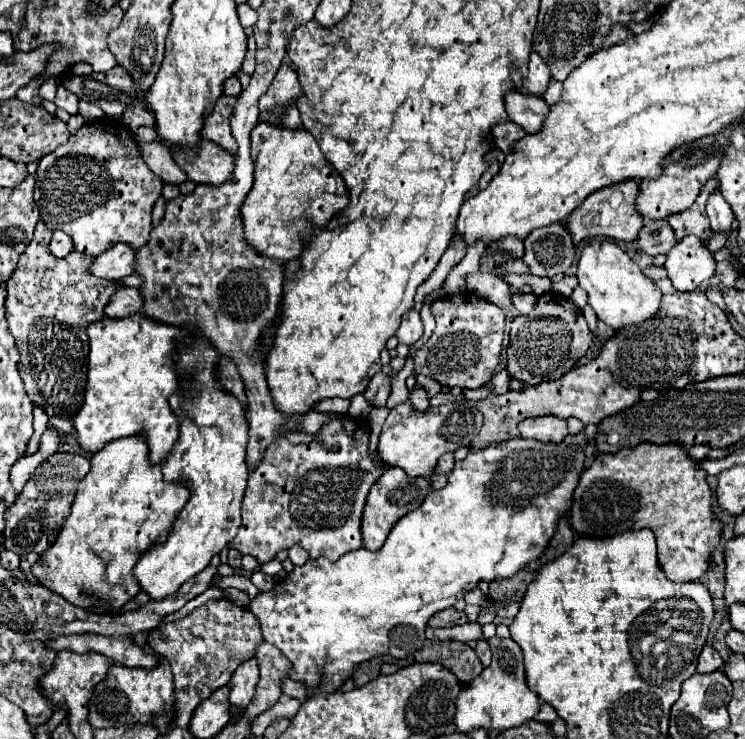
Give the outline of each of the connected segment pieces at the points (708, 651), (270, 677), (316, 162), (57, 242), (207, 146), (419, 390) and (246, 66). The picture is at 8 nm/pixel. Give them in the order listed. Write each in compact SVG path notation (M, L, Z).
M704 646L702 652L700 652L700 658L698 658L698 668L696 672L714 672L714 670L720 670L724 664L724 660L720 658L720 654L712 648L712 646Z
M268 642L256 648L256 660L260 666L260 682L256 686L252 702L244 708L244 714L250 720L276 704L282 694L280 680L288 674L288 660L284 658L284 654L280 654L280 650L276 650L276 646Z
M260 122L252 130L250 140L250 150L254 156L254 186L240 208L240 218L244 222L244 240L248 242L248 246L252 246L254 252L284 264L286 260L298 258L300 250L304 248L304 242L312 234L312 228L324 228L336 212L348 206L348 192L340 174L336 174L336 170L324 158L318 142L310 134L306 134L304 128L286 130L272 128Z
M56 230L52 234L52 240L48 244L48 250L50 250L52 256L64 258L64 256L68 256L74 250L74 246L72 246L72 240L68 238L68 234L64 234L62 230Z
M200 140L196 148L188 150L176 147L169 149L172 150L174 162L194 184L222 184L234 170L234 156L208 140Z
M416 386L412 392L410 392L410 404L414 406L414 410L418 410L418 412L424 412L424 410L428 410L428 404L430 404L430 398L428 398L428 394L426 394L426 390L422 388L422 386Z
M248 30L248 52L246 52L246 58L244 58L240 70L244 74L252 74L252 70L254 70L254 38L252 38L250 30Z

